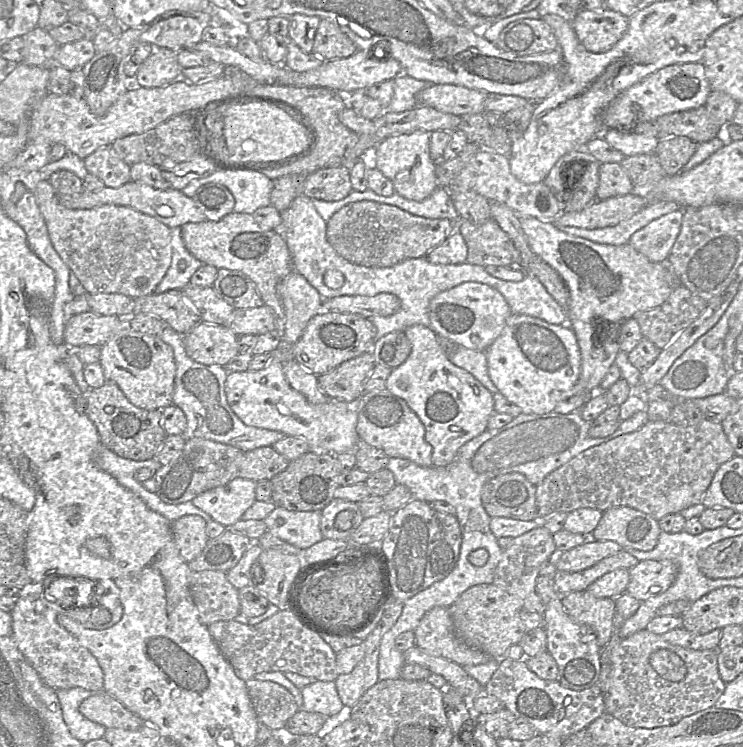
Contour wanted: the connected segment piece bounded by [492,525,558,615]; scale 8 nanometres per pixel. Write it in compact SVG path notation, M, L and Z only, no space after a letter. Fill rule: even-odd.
M543 525L534 528L514 538L512 544L503 551L503 557L496 568L492 584L517 596L528 610L543 615L546 607L536 593L536 580L541 566L548 561L554 561L557 554L553 534Z

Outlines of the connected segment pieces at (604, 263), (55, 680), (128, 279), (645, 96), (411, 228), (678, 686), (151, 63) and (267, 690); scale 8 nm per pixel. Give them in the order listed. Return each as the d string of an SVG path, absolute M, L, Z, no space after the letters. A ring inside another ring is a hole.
M521 217L520 223L523 231L526 235L528 244L534 254L540 257L545 263L552 267L561 277L564 284L566 285L569 292L569 307L566 312L567 314L567 325L573 330L577 344L581 355L581 368L580 377L578 380L578 385L587 391L590 395L599 391L599 385L602 379L607 374L609 368L615 363L617 354L620 352L619 349L619 337L621 332L621 325L624 321L633 318L633 316L638 312L644 312L653 308L656 308L663 304L673 291L673 287L667 281L667 272L669 270L668 262L653 263L643 254L635 250L629 243L615 246L607 244L595 243L580 237L575 237L563 232L553 221L541 221L534 217Z
M51 579L29 583L20 589L15 607L10 612L12 638L47 686L54 690L81 687L92 692L101 691L104 688L104 674L97 659L58 623L58 614L63 612L63 608L59 606L62 605L54 604L52 595L52 602L46 597Z
M47 180L37 184L34 195L54 249L84 287L85 294L123 294L136 299L154 293L172 260L169 227L127 206L66 208Z
M702 62L681 63L667 66L650 74L640 82L624 90L607 105L602 113L604 131L614 128L621 131L630 131L641 121L654 123L663 115L702 107L705 105L711 91L710 83L706 77L705 66Z
M360 201L344 206L331 217L326 225L326 238L336 253L352 264L387 268L406 259L426 256L455 230L455 223L448 219L414 216L393 205Z
M647 629L622 638L610 652L611 671L605 682L605 711L627 726L657 728L678 723L685 717L714 706L726 684L719 675L717 650L691 650L670 644Z
M154 48L140 65L136 86L144 88L163 87L181 78L183 68L177 60L177 52L166 48Z
M253 678L246 681L245 684L258 721L270 730L284 728L287 721L299 711L292 694L279 684L271 681L259 681Z

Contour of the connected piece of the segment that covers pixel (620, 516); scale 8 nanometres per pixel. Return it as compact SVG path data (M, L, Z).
M618 506L603 512L592 533L597 541L614 541L623 549L649 551L656 547L659 521L637 509Z

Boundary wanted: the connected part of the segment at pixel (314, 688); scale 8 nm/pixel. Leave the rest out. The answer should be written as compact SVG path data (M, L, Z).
M314 681L301 689L303 705L301 710L323 715L336 715L344 707L337 693L335 681Z

